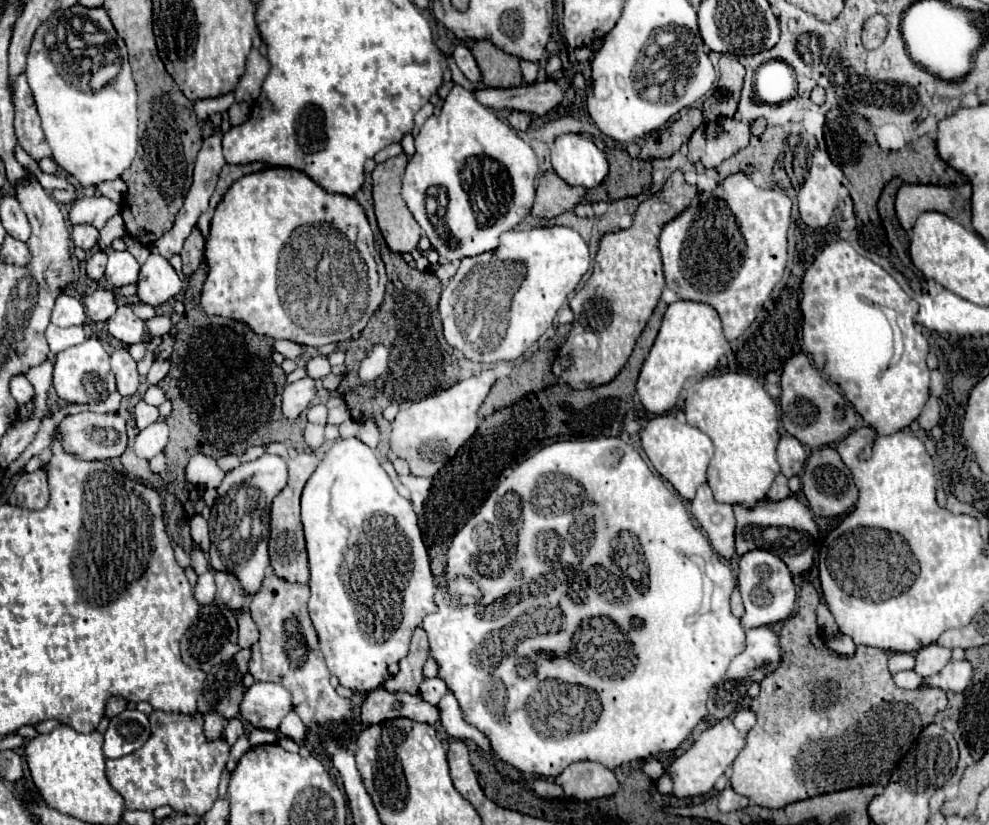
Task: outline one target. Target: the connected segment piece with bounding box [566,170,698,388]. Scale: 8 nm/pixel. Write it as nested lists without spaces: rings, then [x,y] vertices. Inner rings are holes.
[[[672,172],[666,180],[664,188],[658,196],[650,196],[644,200],[636,214],[634,222],[628,230],[618,230],[606,234],[600,240],[600,250],[594,258],[594,272],[586,282],[586,288],[574,294],[570,300],[570,308],[574,312],[574,334],[592,332],[598,338],[598,346],[594,352],[582,356],[572,356],[572,366],[566,374],[566,382],[574,388],[586,386],[602,386],[616,378],[622,370],[626,360],[630,358],[638,336],[642,334],[652,310],[656,308],[662,288],[664,288],[664,272],[662,272],[662,258],[658,248],[658,236],[666,222],[676,218],[682,210],[686,210],[698,190],[684,182],[682,172]],[[652,284],[652,286],[650,286]],[[602,302],[602,306],[598,306]]]

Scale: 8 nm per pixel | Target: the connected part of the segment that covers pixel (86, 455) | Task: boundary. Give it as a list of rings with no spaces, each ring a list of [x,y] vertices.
[[[80,412],[68,416],[58,426],[62,442],[66,450],[76,454],[82,460],[112,460],[126,452],[128,434],[126,434],[126,420],[120,414],[98,414],[98,412]]]

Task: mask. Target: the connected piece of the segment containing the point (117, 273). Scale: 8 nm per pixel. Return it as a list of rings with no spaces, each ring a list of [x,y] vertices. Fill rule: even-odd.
[[[108,252],[108,266],[106,266],[106,280],[110,286],[126,286],[136,284],[140,272],[140,264],[130,252]]]

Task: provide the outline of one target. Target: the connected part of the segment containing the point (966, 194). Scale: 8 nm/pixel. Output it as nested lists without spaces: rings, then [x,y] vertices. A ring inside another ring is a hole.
[[[902,184],[896,194],[896,216],[904,230],[910,230],[922,212],[934,210],[948,214],[958,224],[972,230],[970,224],[970,184],[962,186],[922,186]]]

